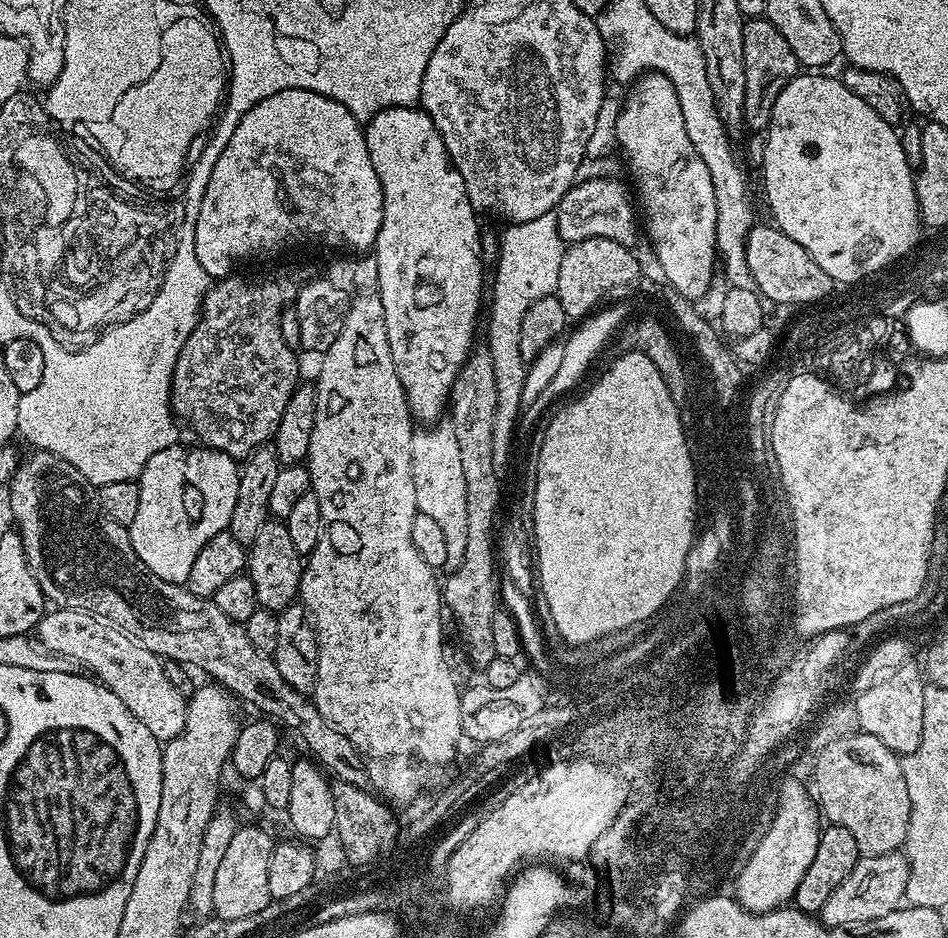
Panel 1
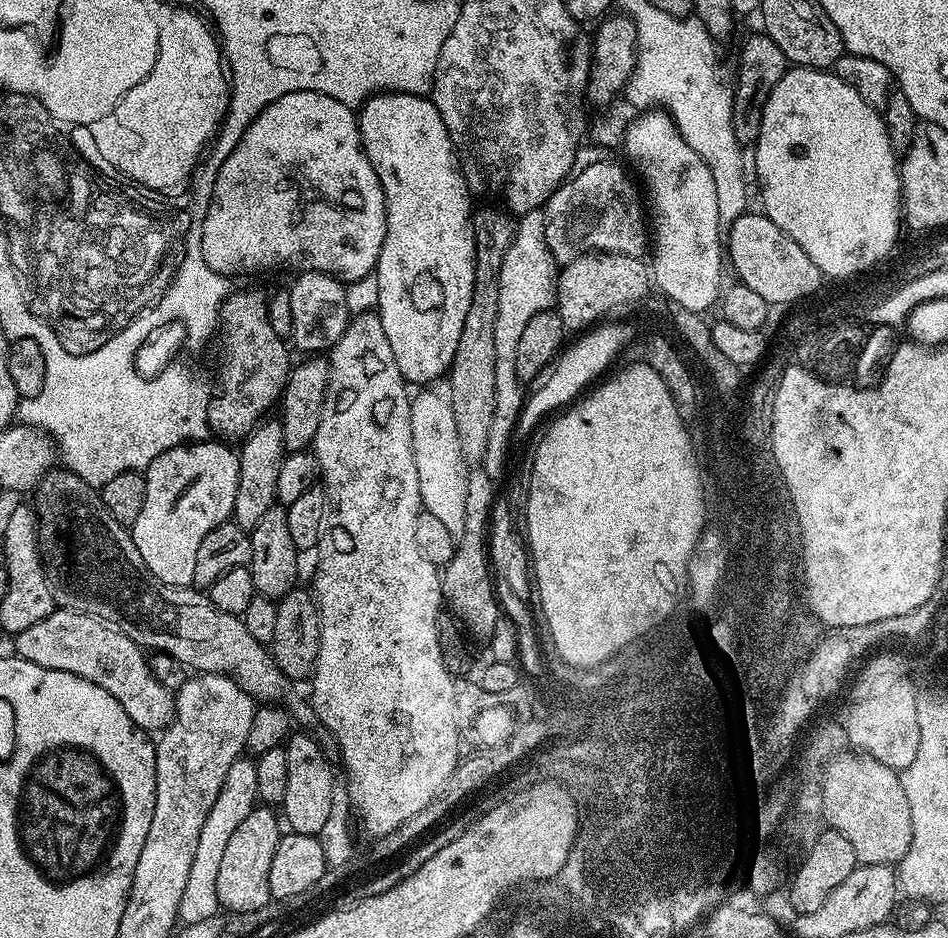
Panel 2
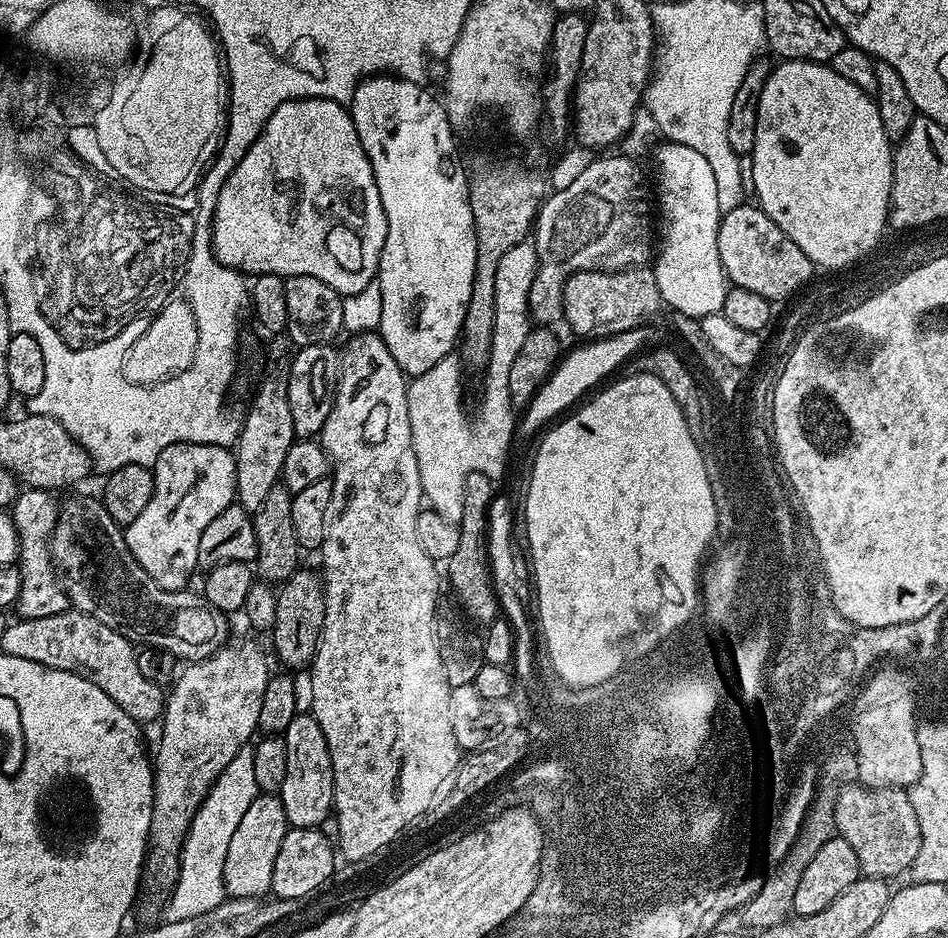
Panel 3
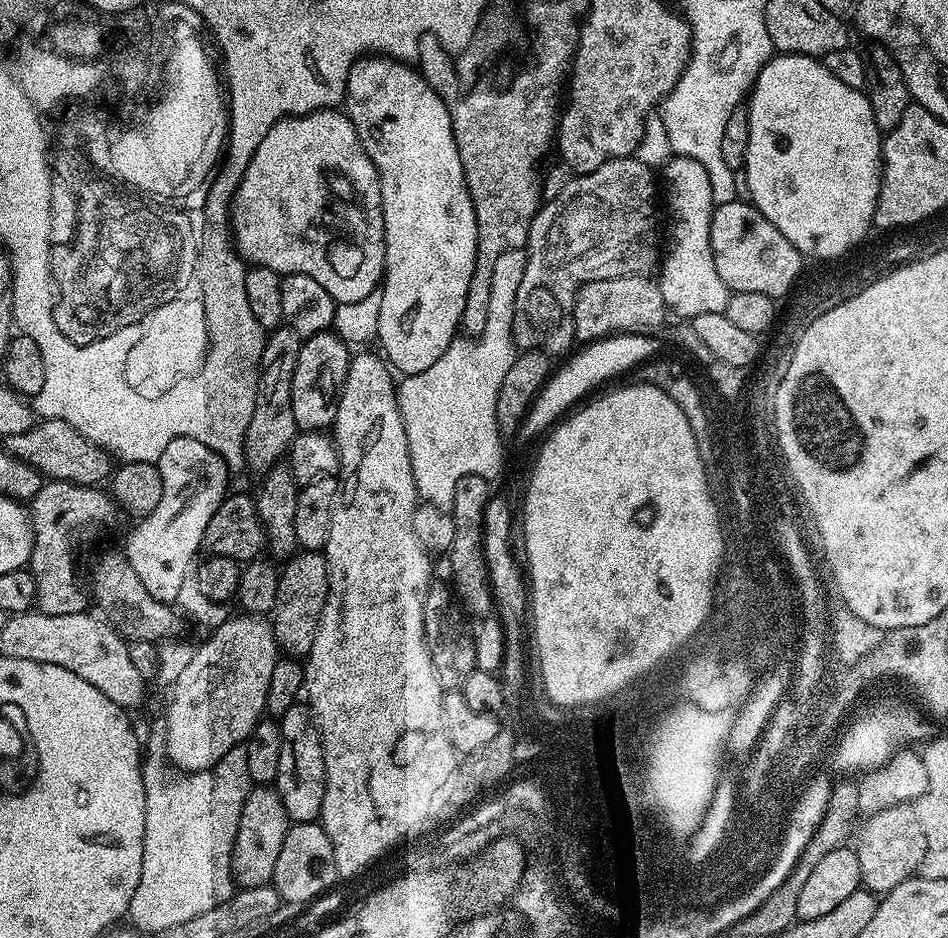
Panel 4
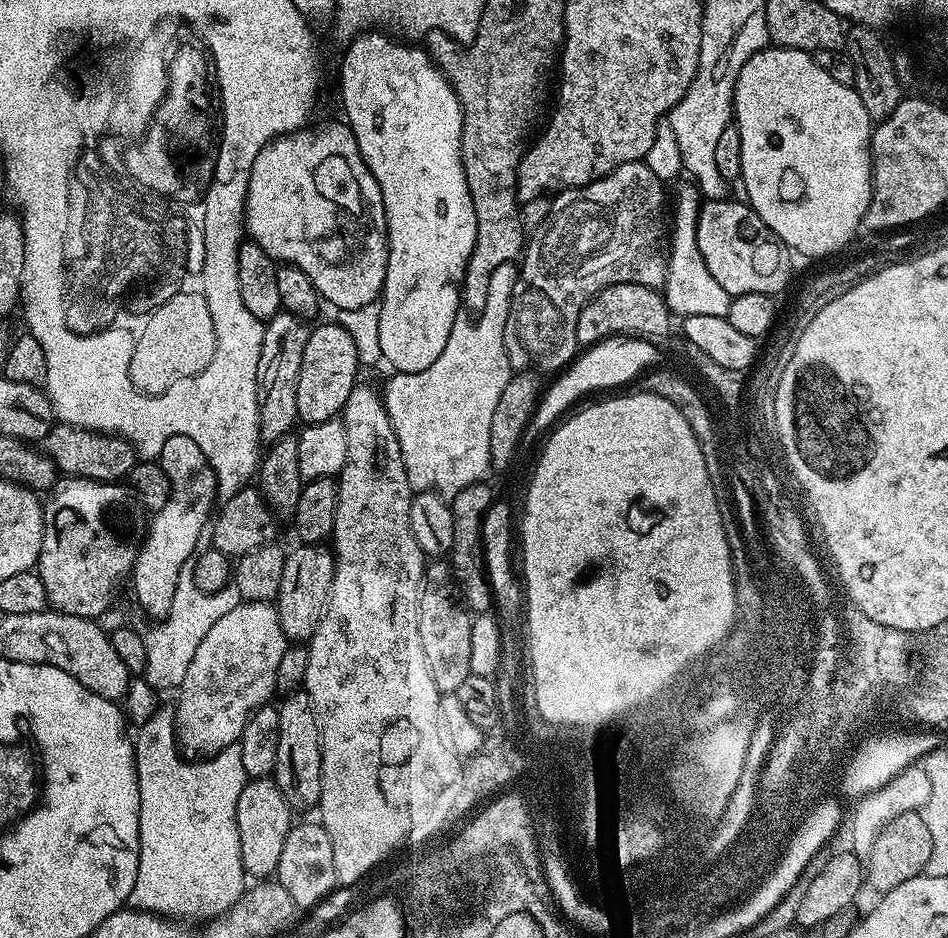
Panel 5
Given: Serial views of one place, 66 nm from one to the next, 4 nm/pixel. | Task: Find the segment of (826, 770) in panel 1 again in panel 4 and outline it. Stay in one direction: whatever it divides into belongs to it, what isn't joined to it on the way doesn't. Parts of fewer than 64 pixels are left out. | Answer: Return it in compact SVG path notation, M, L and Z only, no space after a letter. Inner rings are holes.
M895 804L881 812L871 813L865 820L868 821L861 826L860 833L857 834L856 832L854 836L854 847L858 854L858 866L862 866L860 883L867 891L873 894L883 894L894 890L894 886L906 882L909 878L919 873L922 860L926 856L926 837L922 834L918 814L912 804Z

